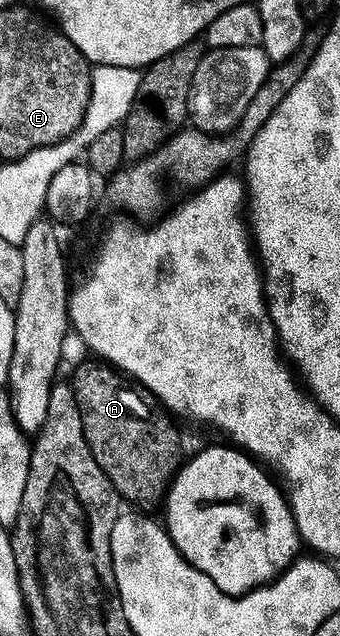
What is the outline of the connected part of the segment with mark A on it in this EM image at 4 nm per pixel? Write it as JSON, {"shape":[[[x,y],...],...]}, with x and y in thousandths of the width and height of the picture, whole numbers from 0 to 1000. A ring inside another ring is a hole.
{"shape":[[[294,564],[262,566],[274,568],[250,568],[241,574],[218,577],[209,610],[221,621],[221,634],[232,640],[232,653],[244,659],[244,684],[256,690],[256,703],[268,703],[268,715],[279,715],[279,728],[303,734],[303,747],[326,753],[359,789],[394,788],[403,794],[471,789],[494,770],[500,756],[521,748],[521,739],[538,725],[532,687],[521,682],[506,659],[494,656],[500,651],[474,640],[447,643],[438,638],[441,626],[412,610],[382,604],[353,585],[315,577],[312,569]]]}

